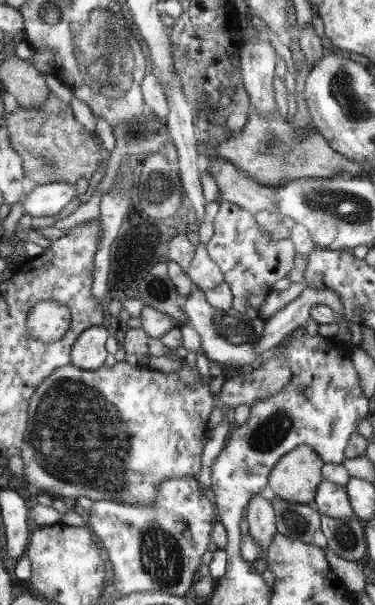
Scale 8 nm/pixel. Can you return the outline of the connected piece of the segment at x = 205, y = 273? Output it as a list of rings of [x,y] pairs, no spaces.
[[[202,242],[196,247],[196,254],[187,274],[195,285],[204,291],[224,282],[224,275],[219,265],[210,258],[206,251],[206,244]]]

